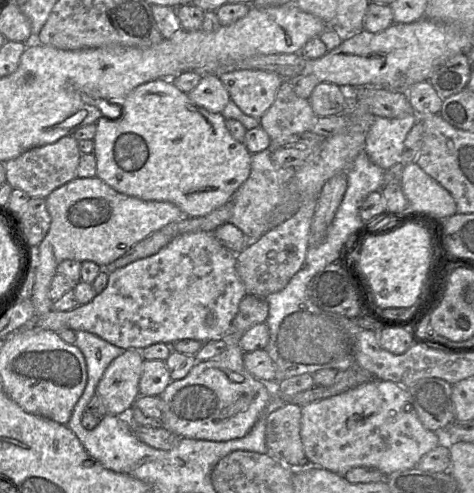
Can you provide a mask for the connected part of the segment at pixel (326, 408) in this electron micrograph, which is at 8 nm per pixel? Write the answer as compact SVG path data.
M376 378L302 406L300 435L308 461L341 476L354 467L377 468L386 477L395 471L415 468L422 456L444 441L441 431L431 431L422 425L408 389L392 381Z

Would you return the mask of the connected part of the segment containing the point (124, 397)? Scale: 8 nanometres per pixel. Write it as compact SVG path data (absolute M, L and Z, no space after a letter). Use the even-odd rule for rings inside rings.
M127 349L107 367L98 383L96 395L102 398L108 414L118 415L133 406L140 395L144 360L140 350Z

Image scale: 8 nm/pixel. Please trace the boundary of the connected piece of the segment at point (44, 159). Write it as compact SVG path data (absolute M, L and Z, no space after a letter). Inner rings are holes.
M65 136L53 144L30 149L5 162L6 182L13 189L24 191L30 198L46 198L58 187L77 177L81 152L73 136Z

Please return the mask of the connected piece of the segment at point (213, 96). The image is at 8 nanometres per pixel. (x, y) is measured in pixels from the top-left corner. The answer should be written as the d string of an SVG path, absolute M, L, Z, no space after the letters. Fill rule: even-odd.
M216 75L202 76L188 96L196 105L212 113L221 113L231 100L224 84Z

